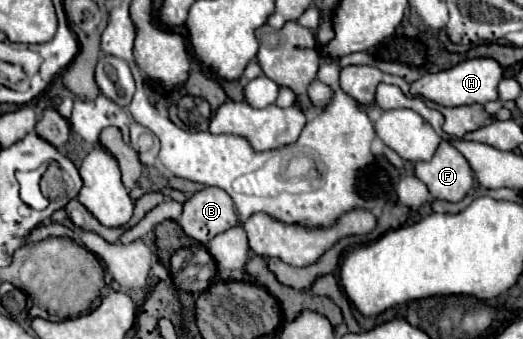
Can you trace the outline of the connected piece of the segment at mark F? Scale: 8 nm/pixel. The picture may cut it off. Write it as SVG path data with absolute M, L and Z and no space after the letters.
M445 140L429 162L415 162L415 176L427 184L435 200L459 202L473 188L471 166L465 156Z

